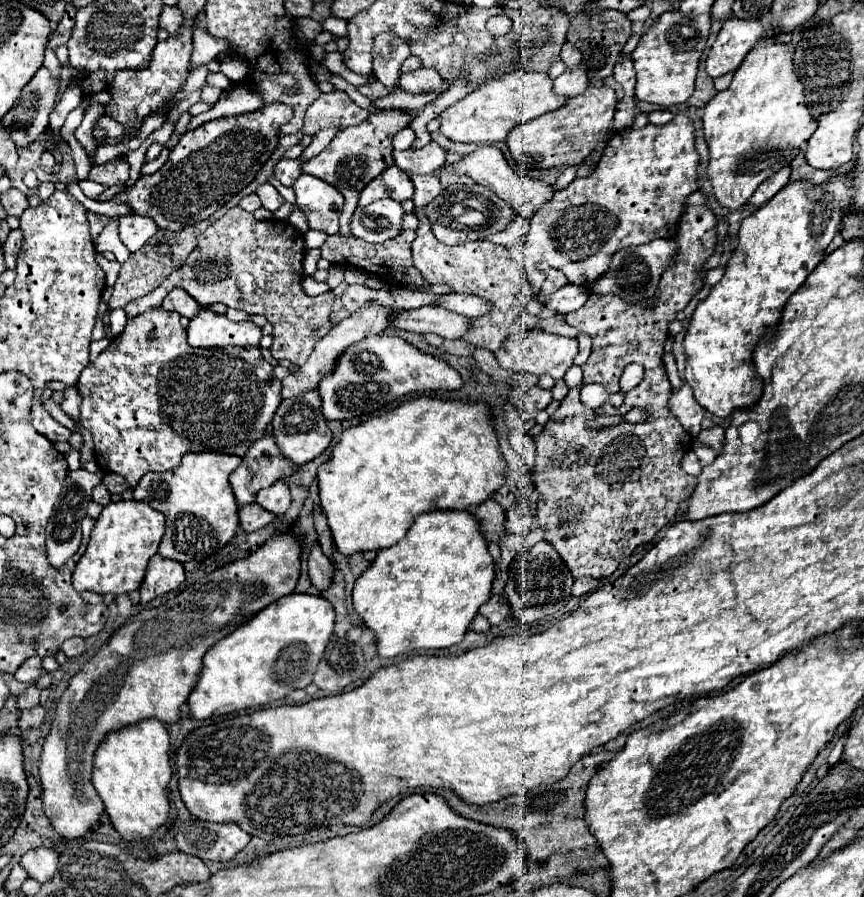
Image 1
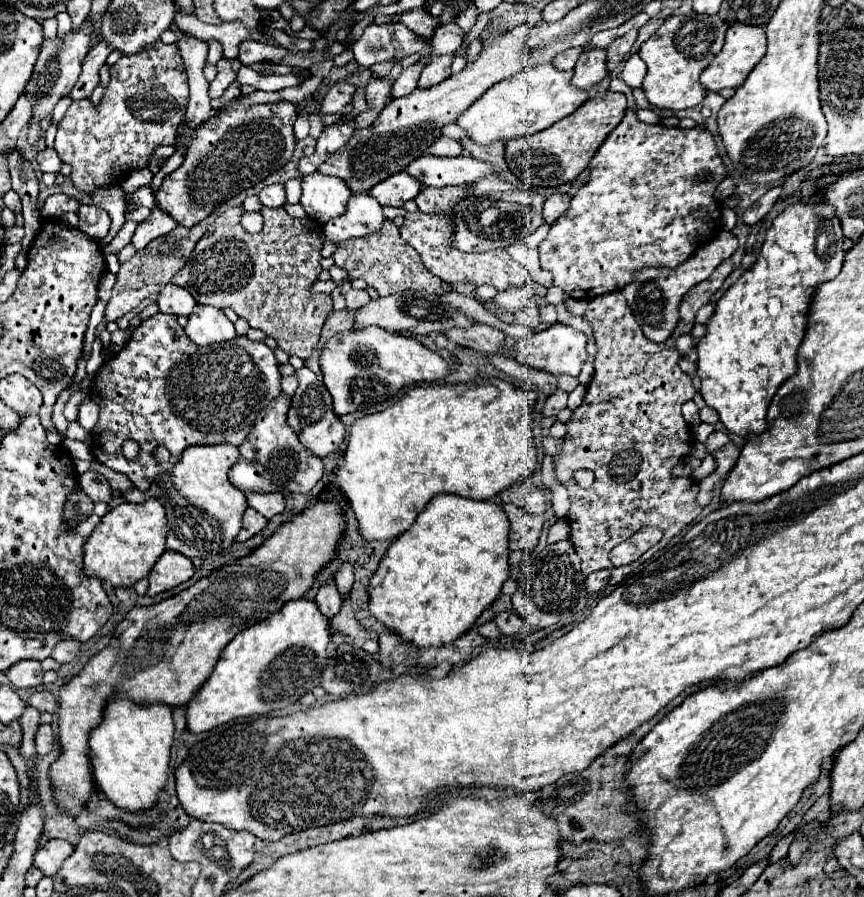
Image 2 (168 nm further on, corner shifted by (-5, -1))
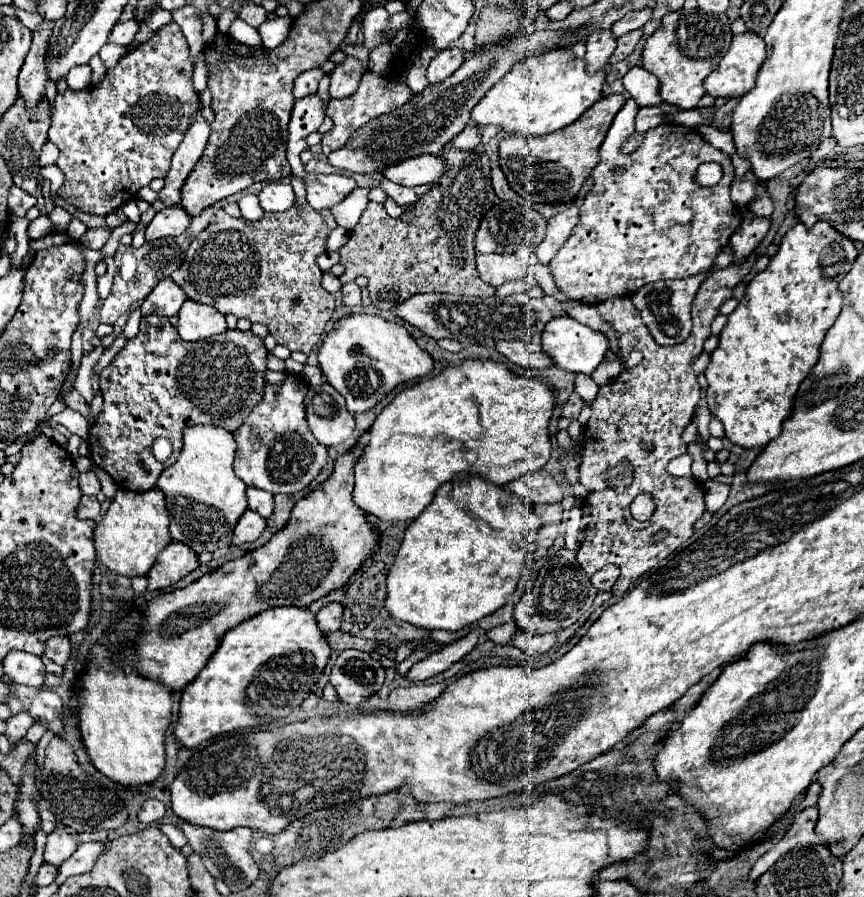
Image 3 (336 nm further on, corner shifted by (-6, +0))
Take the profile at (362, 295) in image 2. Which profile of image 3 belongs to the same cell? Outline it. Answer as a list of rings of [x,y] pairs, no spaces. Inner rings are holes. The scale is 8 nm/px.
[[[347,283],[341,287],[343,291],[343,303],[349,307],[361,305],[361,287],[357,283]]]

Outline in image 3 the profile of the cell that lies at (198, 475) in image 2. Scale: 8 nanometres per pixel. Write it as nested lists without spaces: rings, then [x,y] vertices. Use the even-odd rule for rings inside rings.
[[[187,427],[183,433],[183,451],[171,467],[167,467],[159,481],[157,489],[165,493],[167,511],[169,511],[169,531],[173,541],[179,541],[193,549],[197,555],[203,551],[215,551],[219,547],[231,545],[233,527],[247,509],[245,489],[247,485],[235,475],[235,439],[229,431],[219,427]]]

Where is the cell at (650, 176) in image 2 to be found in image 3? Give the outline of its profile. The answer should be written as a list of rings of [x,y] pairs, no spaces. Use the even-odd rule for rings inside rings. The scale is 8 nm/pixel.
[[[627,99],[623,109],[613,119],[613,125],[603,145],[599,147],[601,161],[591,171],[593,187],[579,207],[579,223],[549,263],[557,287],[569,299],[581,303],[597,305],[609,297],[633,295],[637,289],[653,281],[683,279],[707,271],[711,269],[717,253],[729,243],[731,233],[741,223],[741,213],[735,213],[737,207],[731,203],[729,197],[729,187],[735,179],[731,169],[731,157],[715,149],[695,129],[677,123],[661,123],[643,133],[641,145],[635,151],[621,151],[623,143],[635,133],[637,109],[639,105],[633,99]],[[707,161],[715,161],[723,167],[723,179],[715,187],[699,187],[693,181],[697,167]]]

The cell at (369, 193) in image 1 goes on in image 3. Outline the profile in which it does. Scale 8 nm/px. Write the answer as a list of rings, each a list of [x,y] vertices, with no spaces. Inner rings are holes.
[[[381,179],[381,185],[379,185],[387,197],[391,197],[397,205],[401,207],[409,207],[413,205],[425,191],[431,189],[431,185],[419,185],[419,187],[405,187],[405,185],[397,185],[393,181],[387,181],[387,179]]]

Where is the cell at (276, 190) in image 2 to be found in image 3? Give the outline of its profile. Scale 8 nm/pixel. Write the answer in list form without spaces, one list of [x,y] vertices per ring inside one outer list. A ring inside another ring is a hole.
[[[285,181],[269,183],[261,189],[259,201],[265,211],[287,211],[295,203],[293,187],[291,183],[285,183]]]

